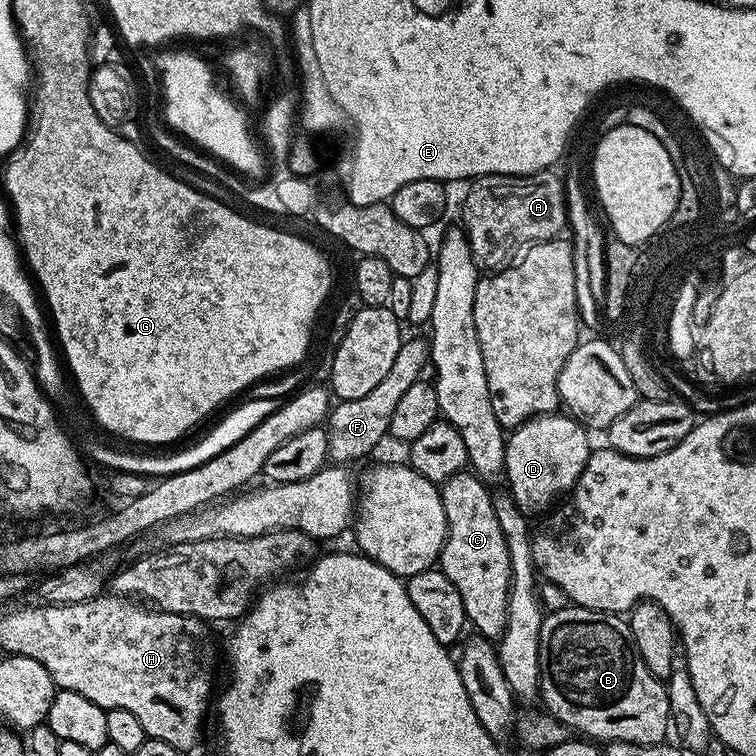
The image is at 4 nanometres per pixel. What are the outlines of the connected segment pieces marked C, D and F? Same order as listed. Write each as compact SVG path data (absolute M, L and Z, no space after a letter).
M465 470L454 474L439 485L442 498L442 510L446 510L448 537L440 551L438 567L454 582L458 594L462 594L462 606L466 606L468 624L476 627L479 635L493 641L499 641L506 630L506 610L508 609L508 591L510 590L510 554L506 550L506 538L502 538L502 526L498 526L498 517L493 506L493 493L489 485L479 476Z
M567 414L534 416L525 424L511 429L504 446L506 488L524 514L551 509L551 504L563 492L564 495L571 493L594 451L593 445L588 445L588 436L589 429Z
M405 339L398 350L398 358L394 358L394 366L390 366L386 378L370 390L370 394L363 398L353 400L341 400L331 409L326 421L328 433L328 458L333 465L348 466L351 460L360 460L368 456L388 436L390 418L398 407L398 401L402 394L414 386L416 380L421 379L423 368L427 369L430 364L430 344L427 339Z

